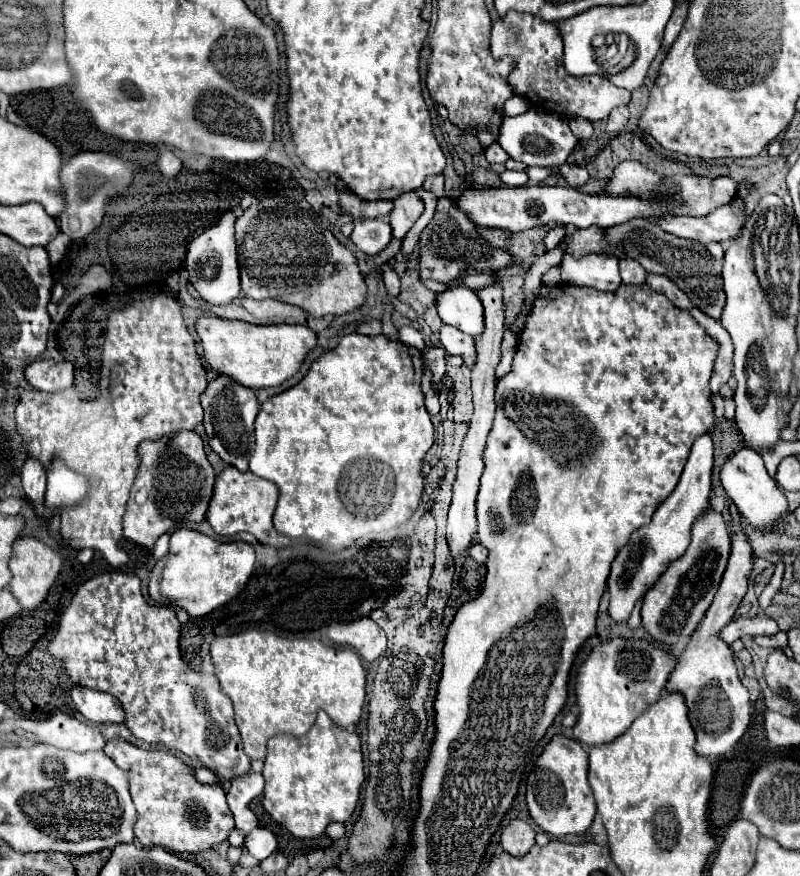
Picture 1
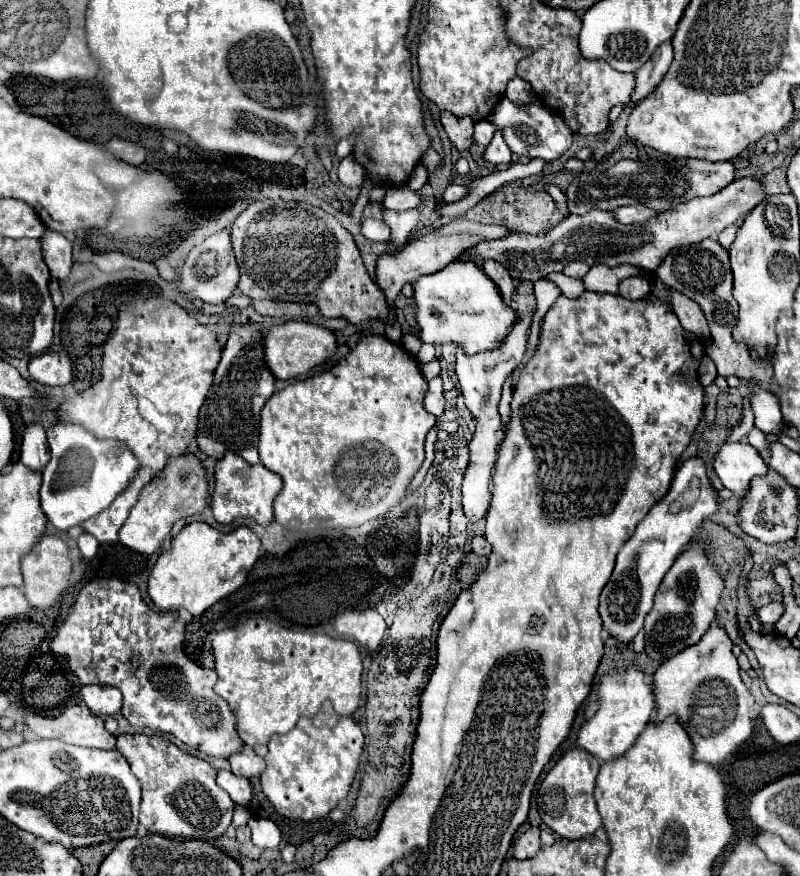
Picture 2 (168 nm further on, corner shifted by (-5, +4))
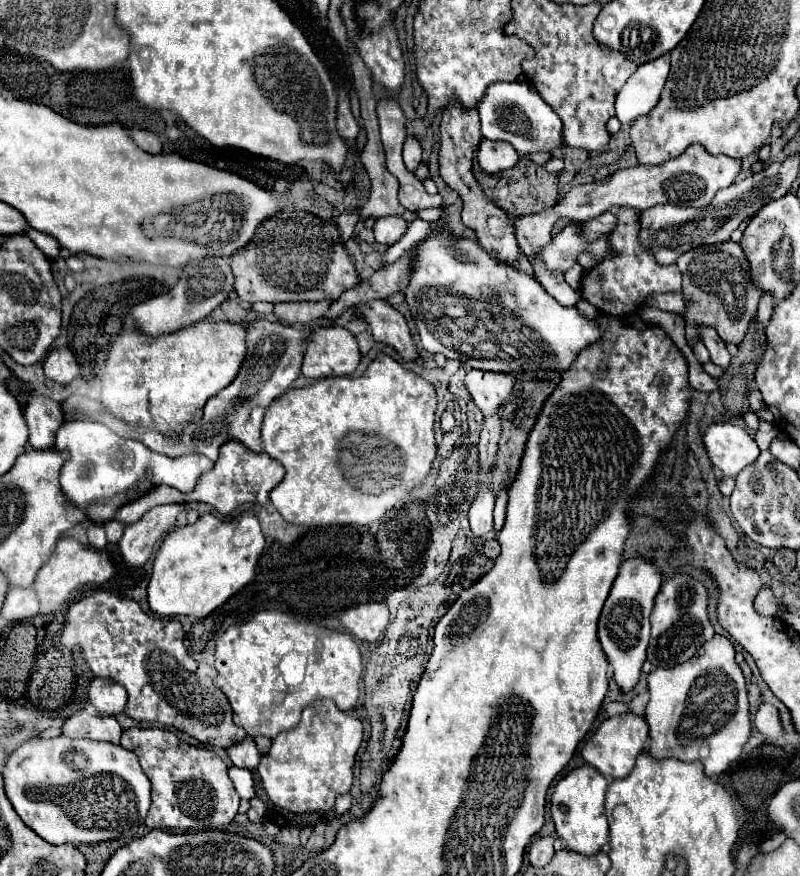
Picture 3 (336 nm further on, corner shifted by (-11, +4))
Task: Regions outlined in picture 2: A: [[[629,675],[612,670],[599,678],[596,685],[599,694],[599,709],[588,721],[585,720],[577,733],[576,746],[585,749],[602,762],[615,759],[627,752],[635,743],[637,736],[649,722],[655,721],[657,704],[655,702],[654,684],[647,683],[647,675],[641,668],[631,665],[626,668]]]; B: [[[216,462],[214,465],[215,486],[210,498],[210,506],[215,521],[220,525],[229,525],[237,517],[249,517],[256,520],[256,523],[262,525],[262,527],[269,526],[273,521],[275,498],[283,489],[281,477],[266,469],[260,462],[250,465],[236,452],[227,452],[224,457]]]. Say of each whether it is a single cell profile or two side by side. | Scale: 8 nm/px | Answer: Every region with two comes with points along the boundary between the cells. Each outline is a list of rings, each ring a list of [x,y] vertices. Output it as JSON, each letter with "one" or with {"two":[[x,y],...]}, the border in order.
{"A":"one","B":"one"}

